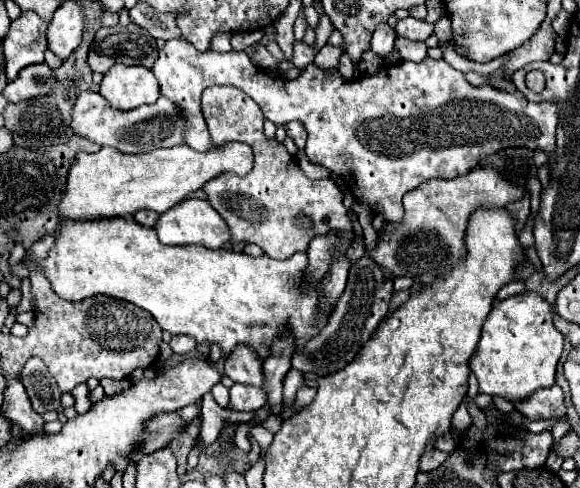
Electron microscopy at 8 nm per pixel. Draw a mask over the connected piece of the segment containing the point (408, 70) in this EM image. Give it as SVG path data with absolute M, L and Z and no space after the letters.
M178 37L178 39L166 41L166 45L160 49L160 57L158 57L156 63L154 63L154 75L156 75L158 83L160 83L160 93L162 93L164 97L168 97L168 99L182 111L182 117L186 119L184 143L186 143L188 147L192 147L194 151L208 151L208 149L217 147L212 142L206 121L204 117L202 117L202 113L200 113L200 95L202 95L202 91L204 91L206 87L212 87L212 85L232 85L232 87L238 87L238 89L242 89L246 95L250 95L250 97L258 103L258 107L262 109L264 117L266 117L268 121L272 121L276 127L282 127L282 125L286 125L286 123L290 123L290 121L300 121L300 123L304 125L306 133L308 133L308 141L306 141L306 155L308 155L308 159L310 159L312 163L320 163L320 165L328 167L328 169L330 169L332 173L336 173L336 175L342 175L342 177L348 181L354 197L356 197L362 205L370 207L374 213L382 213L386 221L400 221L400 219L402 219L402 213L404 213L404 209L402 209L402 197L404 197L404 193L420 187L420 185L422 185L424 181L428 181L428 179L436 179L436 177L438 177L438 179L454 179L454 177L466 175L468 171L472 171L472 169L478 165L478 161L480 161L482 157L486 157L486 155L490 155L490 153L496 153L496 151L500 151L500 149L508 149L508 147L526 147L526 149L532 149L532 151L540 149L540 151L544 151L544 153L548 155L548 163L546 163L546 165L548 165L548 171L554 169L558 103L550 103L550 101L530 103L530 101L524 99L522 93L508 93L508 91L500 91L500 89L494 89L494 87L488 87L488 85L484 85L484 87L472 87L472 85L464 79L464 73L452 69L444 59L438 59L438 61L436 61L436 59L428 59L428 57L426 57L426 59L420 61L420 63L400 61L400 63L396 63L396 65L380 67L376 73L368 73L368 75L362 75L362 77L354 77L354 79L350 79L350 81L346 81L346 79L340 75L338 69L322 69L322 67L310 63L310 65L302 71L300 77L296 77L296 79L284 79L284 77L270 77L268 73L264 73L264 69L256 67L244 51L240 51L240 53L236 53L236 51L230 51L230 53L216 53L216 51L200 53L190 41L186 41L184 37Z

